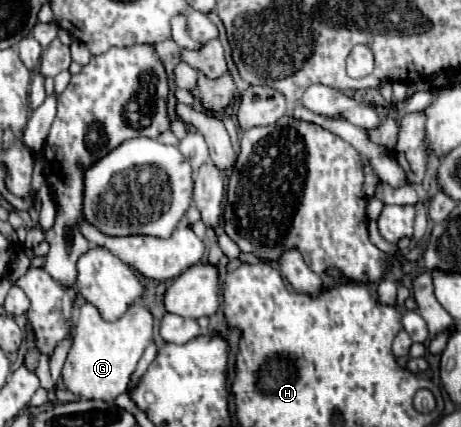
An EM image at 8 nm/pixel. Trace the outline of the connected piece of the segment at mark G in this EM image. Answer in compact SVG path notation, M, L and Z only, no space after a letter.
M139 301L133 303L127 309L127 313L113 323L101 319L95 305L85 303L77 313L73 347L67 355L61 373L65 387L71 393L79 395L81 399L101 399L113 403L117 395L127 391L137 361L141 359L145 347L151 341L151 333L153 333L153 315Z

